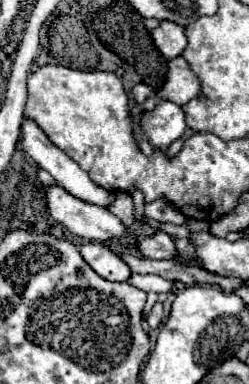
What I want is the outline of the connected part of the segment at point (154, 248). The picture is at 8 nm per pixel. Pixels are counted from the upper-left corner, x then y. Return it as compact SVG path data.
M154 232L152 236L136 238L136 246L138 246L138 252L144 258L170 260L170 258L176 256L176 246L174 246L172 238L168 234L164 234L164 232Z

